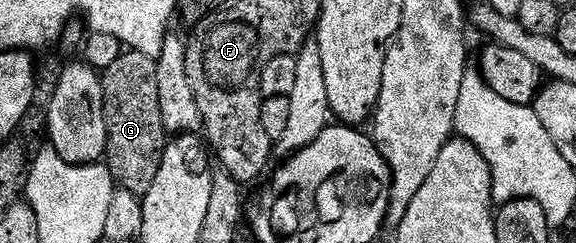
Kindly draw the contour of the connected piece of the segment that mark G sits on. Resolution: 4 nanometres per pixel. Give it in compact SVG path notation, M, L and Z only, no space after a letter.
M138 50L122 52L119 60L115 60L115 64L101 74L101 87L105 93L107 120L104 161L120 189L144 196L151 184L155 184L155 176L167 145L167 115L159 108L163 83L157 78L157 60Z

